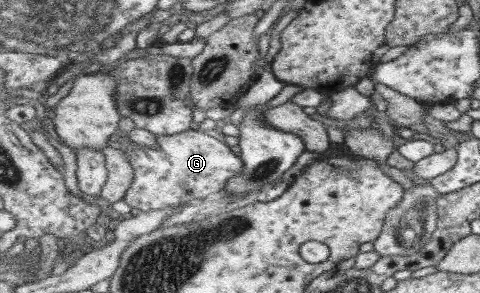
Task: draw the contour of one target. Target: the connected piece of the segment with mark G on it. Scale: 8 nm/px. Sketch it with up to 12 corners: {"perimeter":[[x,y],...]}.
{"perimeter":[[193,127],[127,136],[134,168],[125,202],[176,208],[226,190],[245,170],[230,145]]}

